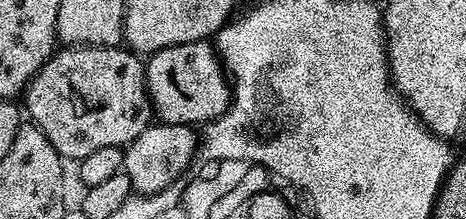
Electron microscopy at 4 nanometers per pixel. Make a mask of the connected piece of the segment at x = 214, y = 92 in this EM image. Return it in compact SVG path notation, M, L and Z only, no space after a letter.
M208 40L166 46L151 53L144 65L144 85L148 87L155 119L161 124L207 126L219 121L220 115L234 104L233 85L226 75L220 53Z

